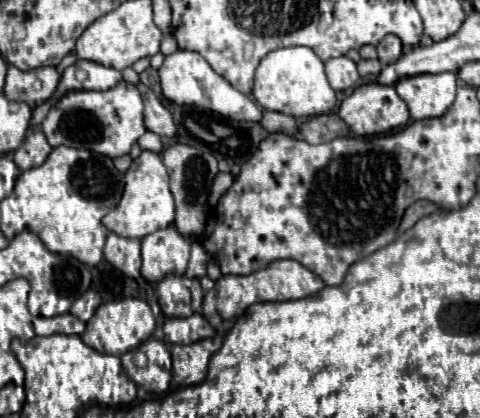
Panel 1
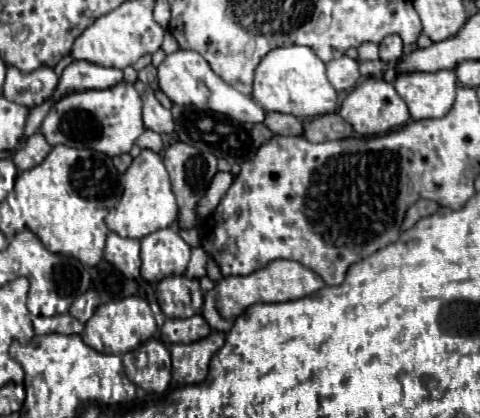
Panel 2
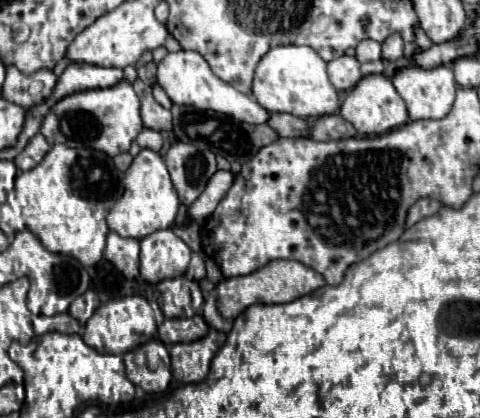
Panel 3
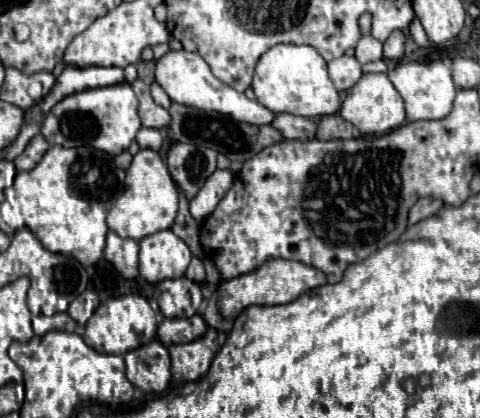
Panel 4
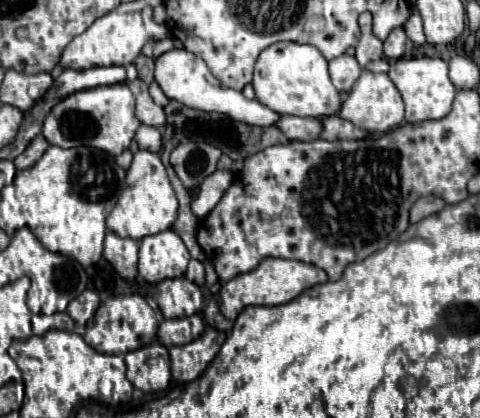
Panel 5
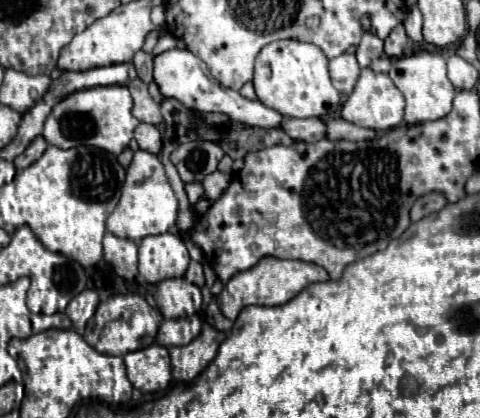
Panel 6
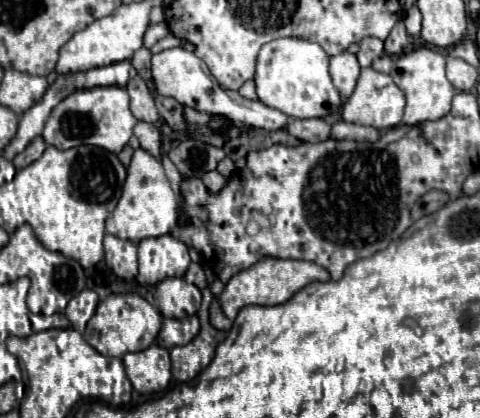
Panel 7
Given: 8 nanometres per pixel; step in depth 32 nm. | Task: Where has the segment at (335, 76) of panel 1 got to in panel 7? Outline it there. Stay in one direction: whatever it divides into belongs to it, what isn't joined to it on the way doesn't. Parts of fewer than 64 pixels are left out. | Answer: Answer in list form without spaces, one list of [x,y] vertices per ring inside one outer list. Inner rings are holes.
[[[340,52],[330,58],[330,76],[332,82],[336,84],[340,96],[348,98],[354,92],[356,80],[360,76],[360,64],[356,54],[350,52]]]

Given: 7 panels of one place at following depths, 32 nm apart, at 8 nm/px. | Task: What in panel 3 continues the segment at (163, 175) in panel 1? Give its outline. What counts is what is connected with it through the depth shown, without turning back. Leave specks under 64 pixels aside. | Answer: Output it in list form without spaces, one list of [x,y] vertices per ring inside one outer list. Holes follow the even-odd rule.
[[[140,150],[140,154],[132,160],[130,168],[124,176],[124,194],[118,198],[114,208],[108,212],[108,228],[122,238],[144,238],[156,230],[170,228],[178,214],[178,194],[172,186],[170,174],[162,156],[154,150]]]

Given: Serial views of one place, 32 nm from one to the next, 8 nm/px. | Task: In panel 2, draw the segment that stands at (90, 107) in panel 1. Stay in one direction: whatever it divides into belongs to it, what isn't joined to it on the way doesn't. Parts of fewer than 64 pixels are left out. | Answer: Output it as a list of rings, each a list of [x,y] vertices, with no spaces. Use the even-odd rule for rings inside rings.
[[[118,82],[106,90],[72,92],[58,100],[42,122],[40,132],[50,146],[64,144],[72,148],[90,148],[108,156],[120,156],[130,152],[136,138],[144,132],[142,124],[142,100],[130,82]]]

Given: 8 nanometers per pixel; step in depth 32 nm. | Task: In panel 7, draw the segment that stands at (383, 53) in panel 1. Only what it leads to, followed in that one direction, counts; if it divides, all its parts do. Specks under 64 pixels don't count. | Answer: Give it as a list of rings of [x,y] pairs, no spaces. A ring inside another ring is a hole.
[[[398,22],[392,32],[388,34],[388,38],[384,40],[384,50],[390,54],[390,56],[398,56],[404,52],[404,46],[408,44],[408,34],[406,34],[406,28],[404,28],[404,22]]]

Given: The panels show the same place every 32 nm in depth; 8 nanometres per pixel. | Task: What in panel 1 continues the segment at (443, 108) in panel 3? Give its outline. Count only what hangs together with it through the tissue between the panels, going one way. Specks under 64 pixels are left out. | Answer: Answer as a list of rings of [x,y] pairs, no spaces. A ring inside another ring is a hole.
[[[416,74],[400,78],[394,88],[408,104],[412,120],[442,116],[456,98],[456,74]]]

